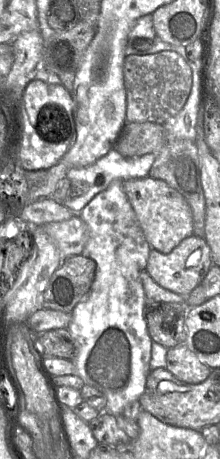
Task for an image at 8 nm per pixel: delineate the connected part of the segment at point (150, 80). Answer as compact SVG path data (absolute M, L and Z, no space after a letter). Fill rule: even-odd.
M173 51L154 54L130 54L123 65L126 91L126 122L162 124L184 107L192 86L189 62Z

